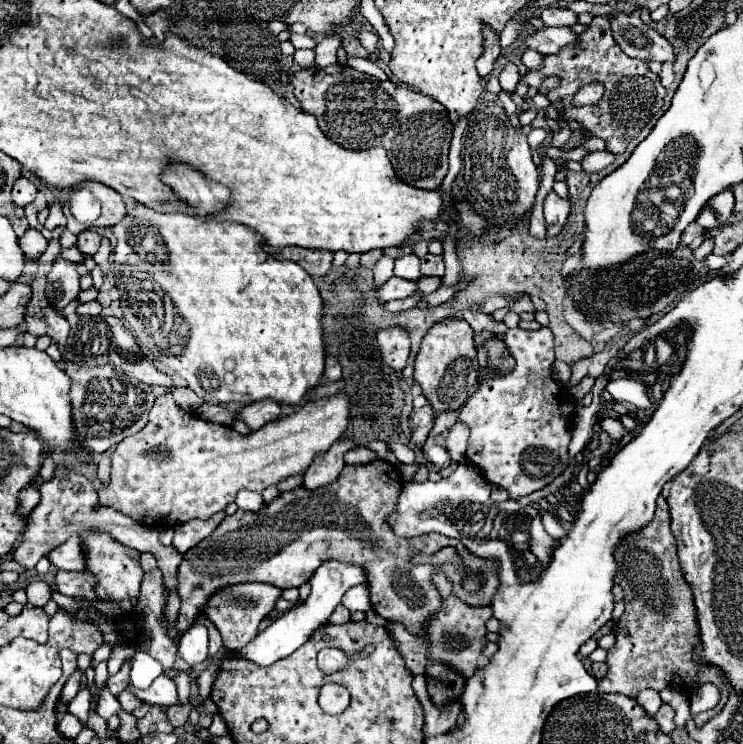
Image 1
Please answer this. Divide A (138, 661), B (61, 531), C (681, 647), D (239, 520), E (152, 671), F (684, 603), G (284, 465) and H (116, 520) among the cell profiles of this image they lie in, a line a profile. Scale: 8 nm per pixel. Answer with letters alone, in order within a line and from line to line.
A E
B H
C F
D
G

